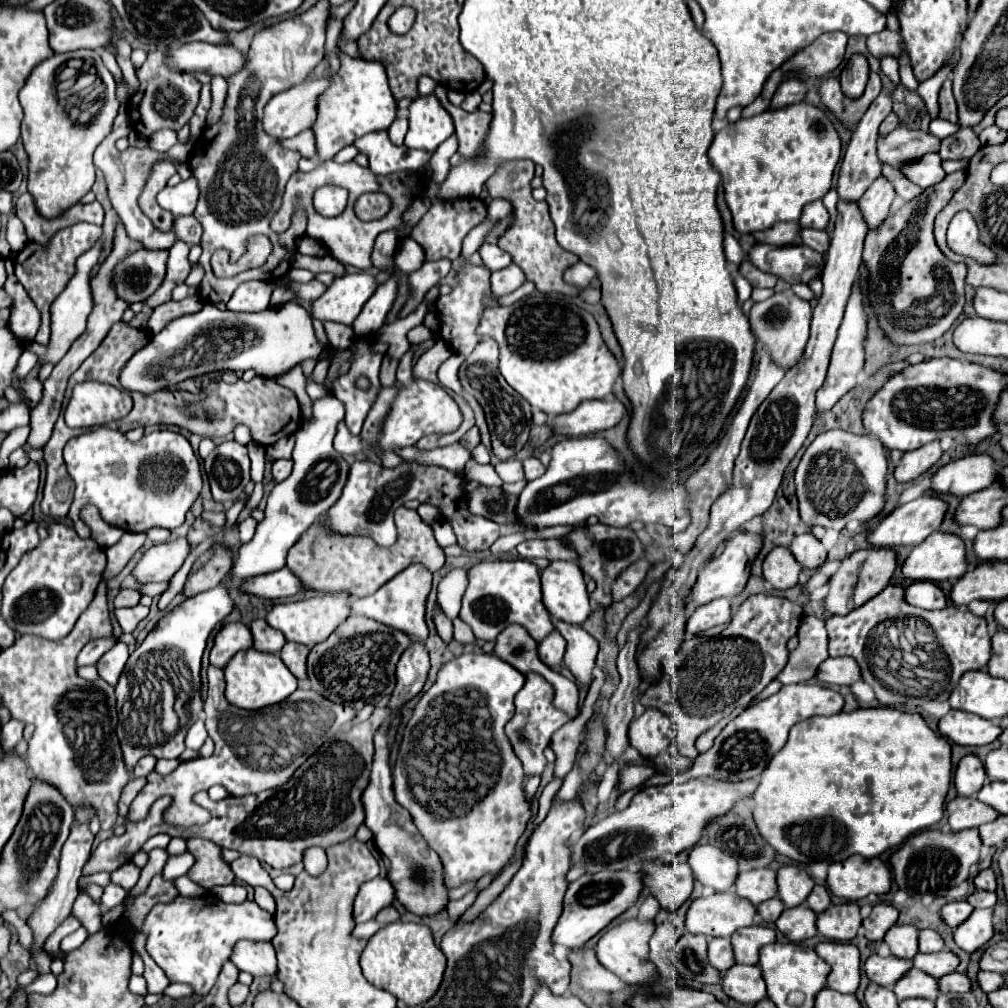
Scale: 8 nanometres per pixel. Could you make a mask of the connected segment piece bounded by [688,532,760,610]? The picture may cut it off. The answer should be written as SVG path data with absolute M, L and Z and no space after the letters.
M736 532L736 536L732 536L730 540L724 542L724 550L720 556L712 558L698 574L698 582L692 588L692 596L688 600L688 608L694 610L696 606L702 606L706 602L712 602L716 598L730 598L730 596L738 596L748 578L750 578L750 566L756 560L756 556L760 554L760 532Z

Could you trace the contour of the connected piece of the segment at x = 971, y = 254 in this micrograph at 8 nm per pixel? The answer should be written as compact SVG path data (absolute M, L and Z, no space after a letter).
M968 211L958 212L953 217L948 226L946 242L948 242L948 248L952 248L952 252L966 258L974 258L978 264L992 266L998 262L996 252L992 252L992 248L988 248L980 240L976 220Z

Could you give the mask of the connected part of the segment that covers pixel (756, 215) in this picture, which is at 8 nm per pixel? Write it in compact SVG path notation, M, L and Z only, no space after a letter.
M798 102L728 124L714 136L708 158L712 166L722 174L724 196L734 216L734 228L742 234L750 234L770 228L774 222L798 220L802 208L808 202L822 198L830 190L834 168L840 160L840 138L822 108Z

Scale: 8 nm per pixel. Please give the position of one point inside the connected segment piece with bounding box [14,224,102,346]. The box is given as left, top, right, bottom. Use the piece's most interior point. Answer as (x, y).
(43, 270)

